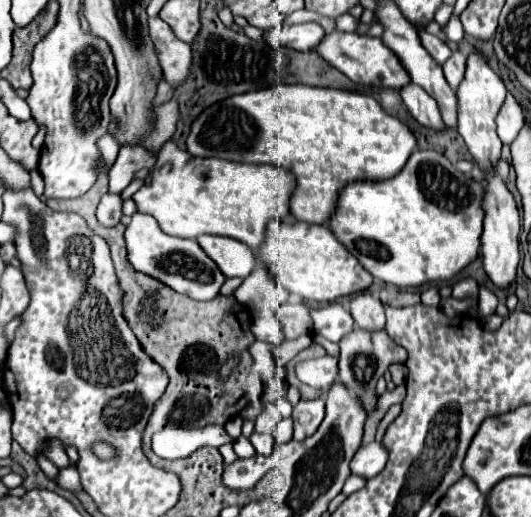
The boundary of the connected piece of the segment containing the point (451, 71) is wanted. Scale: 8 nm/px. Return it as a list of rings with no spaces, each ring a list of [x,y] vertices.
[[[454,52],[454,54],[446,60],[446,64],[444,64],[442,68],[444,68],[444,76],[446,76],[446,80],[448,80],[450,88],[452,88],[452,90],[456,90],[456,88],[460,86],[462,78],[464,78],[464,70],[466,70],[466,56],[462,56],[460,52]]]

